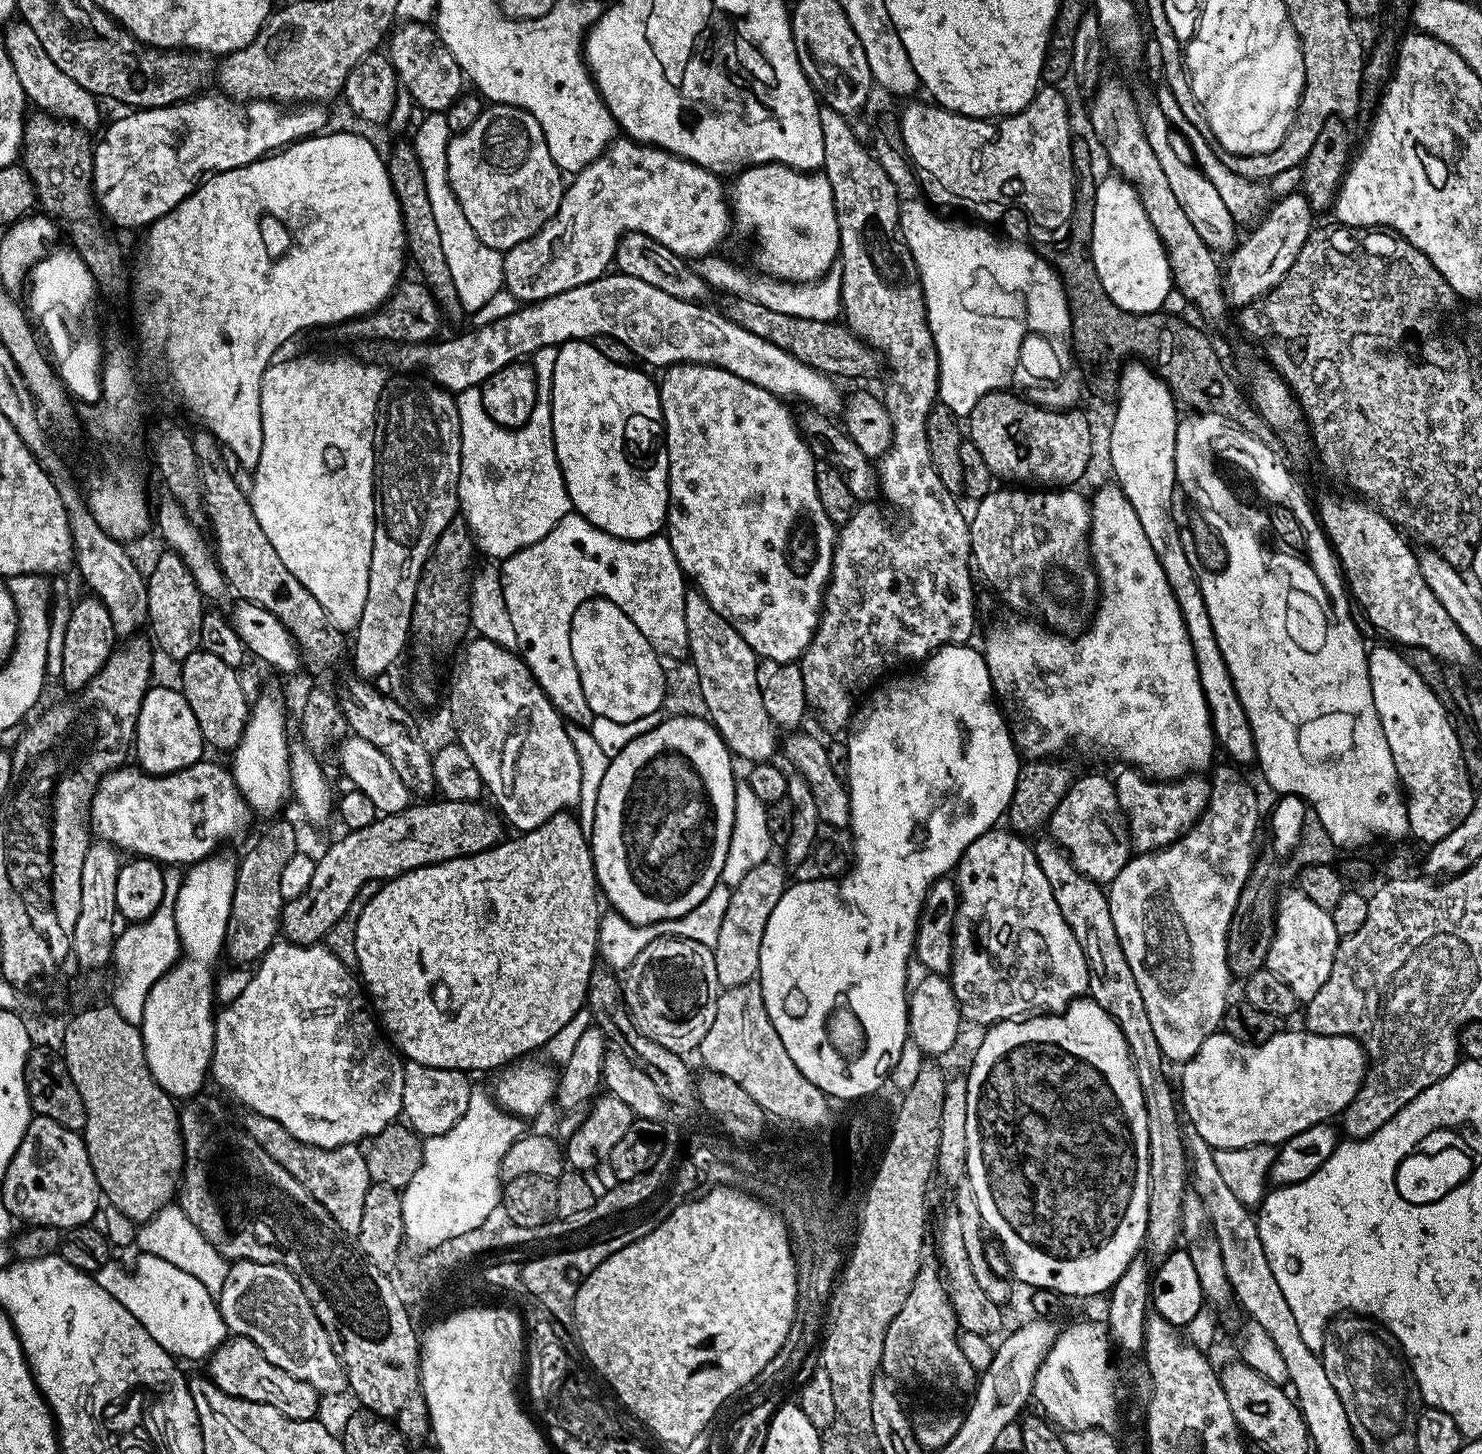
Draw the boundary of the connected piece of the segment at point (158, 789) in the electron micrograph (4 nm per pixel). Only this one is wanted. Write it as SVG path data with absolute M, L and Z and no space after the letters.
M202 758L197 764L186 766L168 776L152 776L141 772L139 767L121 766L113 772L107 772L96 787L90 809L90 824L101 841L107 842L128 854L140 858L155 860L164 866L191 866L199 860L205 860L217 851L223 840L228 840L240 824L250 817L248 803L236 789L231 771L220 764L211 764L208 758Z

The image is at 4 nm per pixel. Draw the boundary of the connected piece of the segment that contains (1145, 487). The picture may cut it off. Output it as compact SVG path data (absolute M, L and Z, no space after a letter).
M1128 362L1123 365L1118 377L1118 395L1114 403L1117 413L1113 433L1110 434L1114 483L1122 490L1122 494L1126 494L1130 506L1134 506L1134 514L1138 514L1142 531L1146 538L1150 538L1150 546L1158 562L1162 562L1162 570L1166 570L1166 582L1170 582L1170 590L1174 590L1174 598L1182 610L1182 618L1194 646L1204 696L1212 715L1216 743L1232 759L1229 761L1245 766L1257 759L1252 727L1236 693L1222 650L1218 648L1218 638L1214 634L1214 626L1210 624L1206 598L1202 596L1202 586L1196 577L1196 564L1190 555L1189 545L1183 535L1180 537L1182 528L1176 525L1176 516L1172 513L1172 499L1176 494L1178 496L1175 468L1178 401L1168 384L1147 363Z

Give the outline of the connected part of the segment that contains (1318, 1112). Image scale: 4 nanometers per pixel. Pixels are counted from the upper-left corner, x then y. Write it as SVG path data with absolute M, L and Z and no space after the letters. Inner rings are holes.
M1217 1030L1202 1042L1202 1046L1198 1046L1198 1054L1194 1054L1183 1065L1184 1073L1180 1076L1180 1088L1178 1084L1178 1098L1182 1103L1183 1115L1185 1117L1188 1115L1186 1117L1187 1123L1192 1124L1194 1130L1198 1130L1198 1134L1202 1134L1202 1138L1206 1138L1206 1142L1212 1149L1249 1148L1255 1144L1279 1146L1290 1138L1294 1138L1294 1134L1302 1134L1302 1130L1310 1130L1310 1126L1331 1121L1333 1119L1331 1116L1339 1117L1348 1109L1350 1102L1364 1084L1364 1075L1368 1073L1368 1053L1360 1045L1360 1041L1355 1040L1353 1036L1323 1036L1307 1030L1299 1031L1281 1030L1274 1038L1270 1038L1264 1044L1243 1044L1229 1036L1227 1032Z

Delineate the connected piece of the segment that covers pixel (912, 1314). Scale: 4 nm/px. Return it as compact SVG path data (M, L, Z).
M921 1263L914 1286L910 1286L910 1294L902 1302L902 1310L894 1314L894 1322L886 1330L880 1366L883 1375L896 1382L917 1376L924 1384L941 1384L968 1394L976 1387L978 1373L962 1352L956 1315L948 1300L941 1269L928 1263Z

